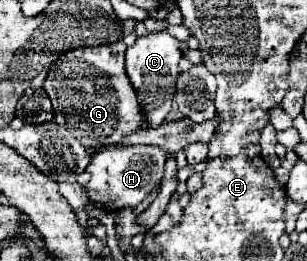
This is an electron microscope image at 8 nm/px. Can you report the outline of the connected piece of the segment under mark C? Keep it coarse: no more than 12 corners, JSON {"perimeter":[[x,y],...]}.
{"perimeter":[[163,29],[127,49],[125,71],[147,129],[171,111],[181,59]]}

